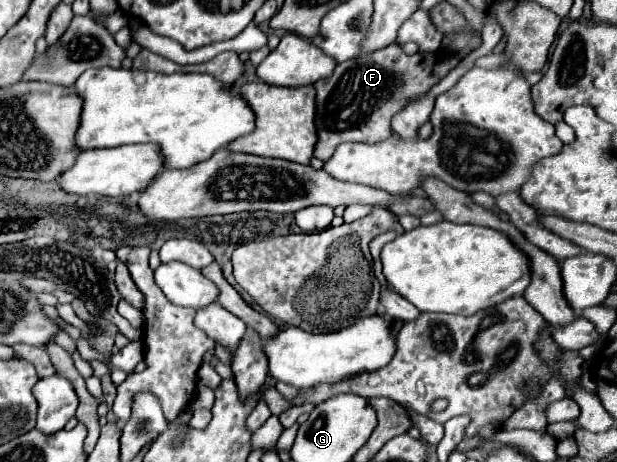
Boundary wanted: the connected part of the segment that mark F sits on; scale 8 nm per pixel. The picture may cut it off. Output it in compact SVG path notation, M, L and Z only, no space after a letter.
M391 44L391 46L385 46L383 50L363 54L363 56L357 56L353 60L337 64L331 78L321 78L315 84L315 88L317 88L317 112L319 112L317 114L319 142L315 146L315 158L319 158L319 160L331 158L331 154L335 152L335 146L339 146L343 142L375 144L375 142L381 142L381 140L387 140L389 136L393 136L391 118L395 114L399 114L399 110L403 106L407 106L407 102L413 102L415 98L421 98L423 94L427 94L451 68L455 68L463 60L465 54L467 54L465 50L461 50L459 56L451 54L447 50L439 50L439 52L417 52L417 54L409 56L399 46Z

